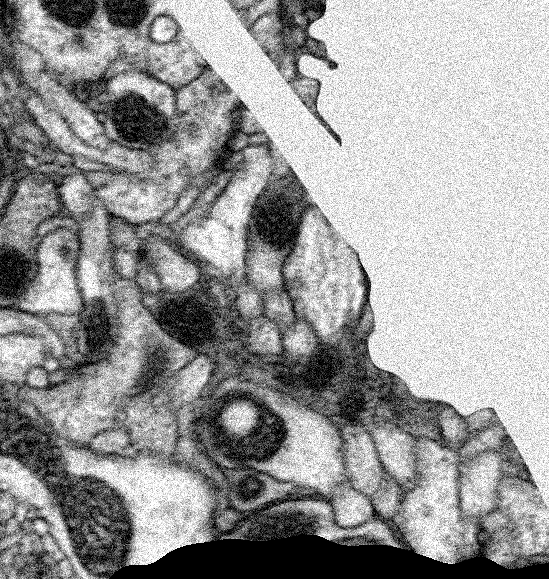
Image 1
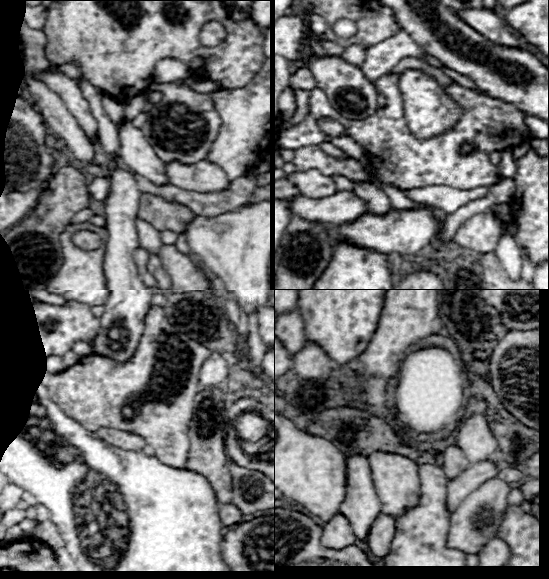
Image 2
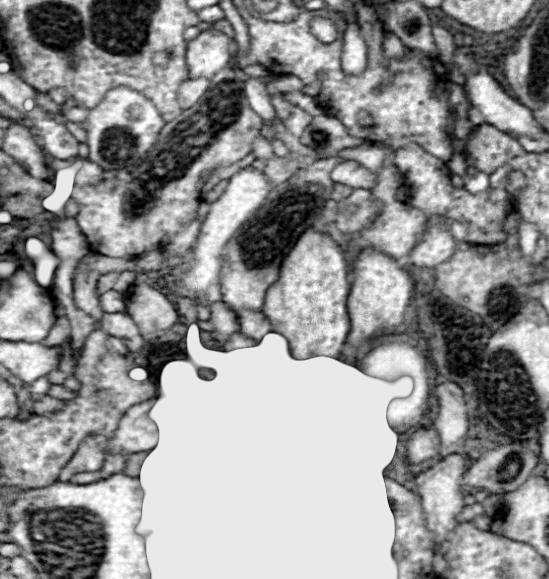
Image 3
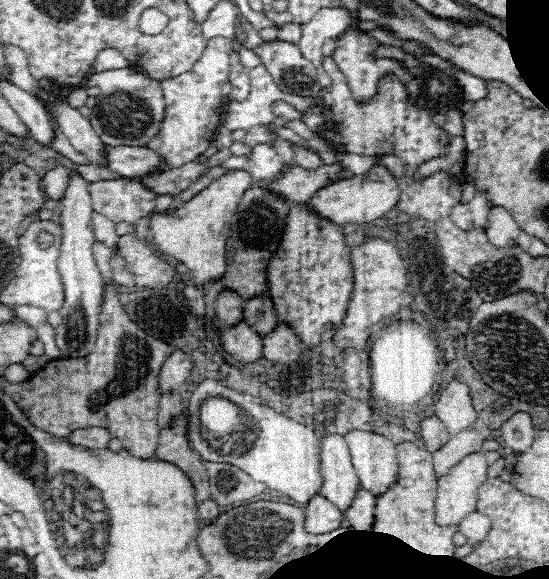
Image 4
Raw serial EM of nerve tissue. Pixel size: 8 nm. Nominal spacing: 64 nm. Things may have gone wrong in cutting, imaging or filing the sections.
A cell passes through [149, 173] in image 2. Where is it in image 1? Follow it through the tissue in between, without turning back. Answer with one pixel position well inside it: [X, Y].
[84, 121]

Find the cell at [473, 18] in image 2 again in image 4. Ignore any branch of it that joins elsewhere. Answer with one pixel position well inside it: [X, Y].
[432, 0]

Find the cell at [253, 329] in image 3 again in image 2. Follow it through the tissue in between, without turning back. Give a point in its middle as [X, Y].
[290, 329]

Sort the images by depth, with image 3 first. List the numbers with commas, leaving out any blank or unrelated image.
3, 1, 4, 2

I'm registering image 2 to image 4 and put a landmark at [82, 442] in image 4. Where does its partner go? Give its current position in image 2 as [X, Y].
[113, 440]

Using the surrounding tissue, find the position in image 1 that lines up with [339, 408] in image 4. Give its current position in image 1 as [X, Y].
[363, 407]

